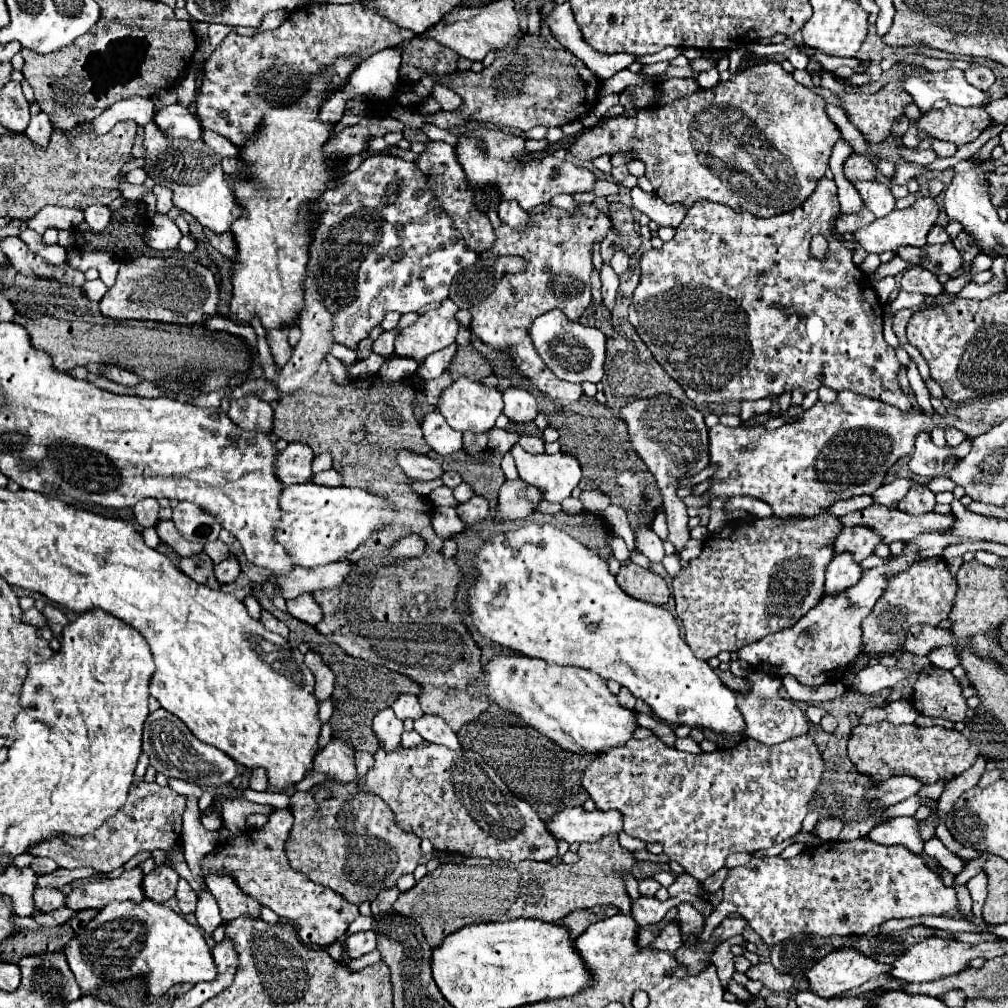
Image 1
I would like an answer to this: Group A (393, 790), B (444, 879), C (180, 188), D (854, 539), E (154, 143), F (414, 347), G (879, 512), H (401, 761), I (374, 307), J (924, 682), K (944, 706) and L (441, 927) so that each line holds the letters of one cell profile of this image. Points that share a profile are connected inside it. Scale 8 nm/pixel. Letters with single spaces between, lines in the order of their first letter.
A H
B L
C E
D
F
G
I
J K

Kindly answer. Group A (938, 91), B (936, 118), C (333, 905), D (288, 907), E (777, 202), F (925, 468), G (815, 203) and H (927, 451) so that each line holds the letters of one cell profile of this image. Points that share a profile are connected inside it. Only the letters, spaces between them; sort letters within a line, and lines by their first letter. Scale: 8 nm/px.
A
B
C D
E
F H
G

